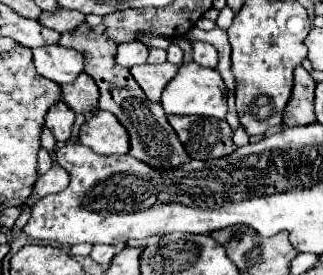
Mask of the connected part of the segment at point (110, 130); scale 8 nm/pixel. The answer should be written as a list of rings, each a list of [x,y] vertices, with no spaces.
[[[93,111],[91,119],[87,119],[81,125],[79,131],[79,141],[91,149],[95,149],[95,153],[127,153],[127,131],[123,129],[123,125],[119,125],[117,117],[109,111]]]

